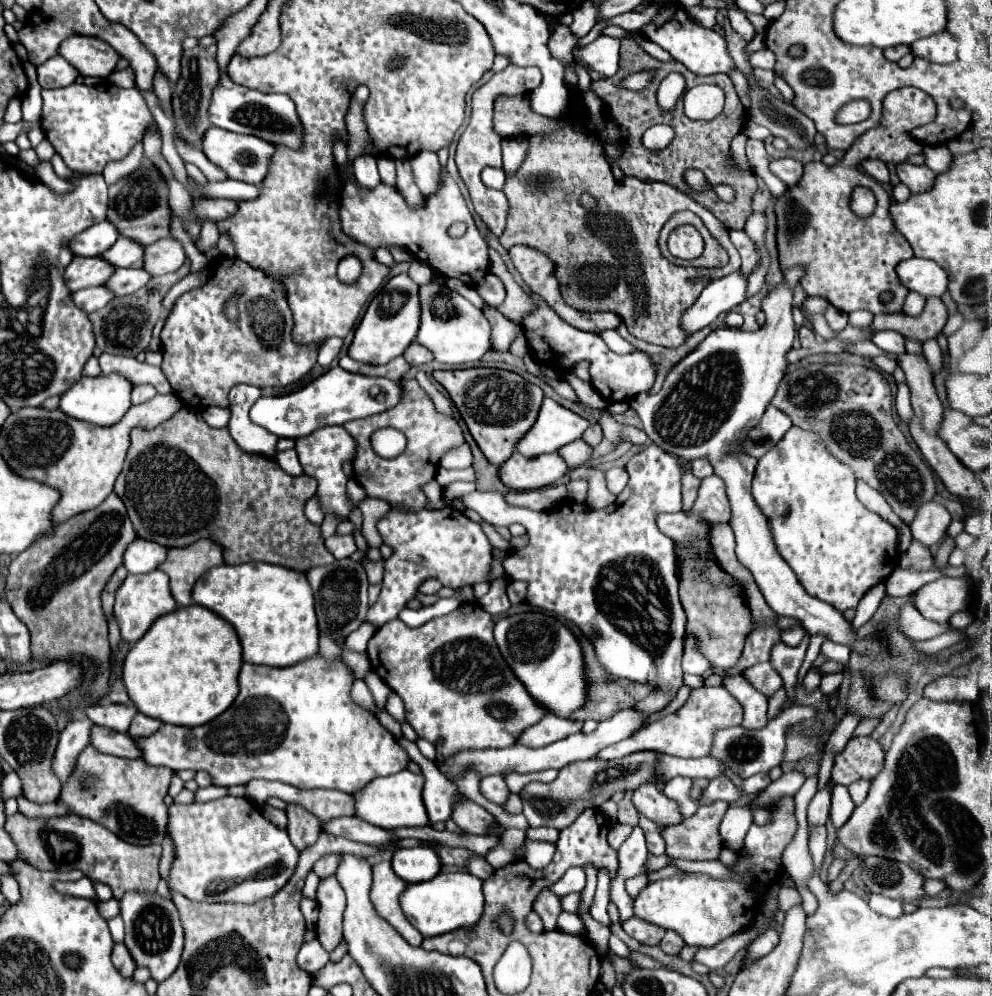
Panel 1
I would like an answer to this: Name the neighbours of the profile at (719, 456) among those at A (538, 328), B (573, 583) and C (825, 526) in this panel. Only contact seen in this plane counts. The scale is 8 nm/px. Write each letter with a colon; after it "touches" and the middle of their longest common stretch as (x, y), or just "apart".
A: touches (637, 394)
B: touches (669, 452)
C: touches (779, 551)

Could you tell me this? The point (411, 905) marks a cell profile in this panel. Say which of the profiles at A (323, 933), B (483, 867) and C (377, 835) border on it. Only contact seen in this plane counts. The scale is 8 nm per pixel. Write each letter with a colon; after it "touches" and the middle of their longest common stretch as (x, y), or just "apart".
A: apart
B: touches (473, 875)
C: apart

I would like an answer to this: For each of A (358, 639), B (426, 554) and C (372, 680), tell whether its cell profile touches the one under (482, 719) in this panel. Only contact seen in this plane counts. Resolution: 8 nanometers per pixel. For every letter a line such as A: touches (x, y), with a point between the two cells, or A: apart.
A: touches (369, 640)
B: touches (386, 623)
C: touches (381, 678)

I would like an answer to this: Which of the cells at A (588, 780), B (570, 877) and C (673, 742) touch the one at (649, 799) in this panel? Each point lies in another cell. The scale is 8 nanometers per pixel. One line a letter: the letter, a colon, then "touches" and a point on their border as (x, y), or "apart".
A: touches (647, 783)
B: apart
C: apart

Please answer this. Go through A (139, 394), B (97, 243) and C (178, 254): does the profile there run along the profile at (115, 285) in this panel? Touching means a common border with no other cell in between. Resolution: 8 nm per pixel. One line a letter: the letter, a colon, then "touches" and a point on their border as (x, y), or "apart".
A: apart
B: apart
C: touches (146, 272)

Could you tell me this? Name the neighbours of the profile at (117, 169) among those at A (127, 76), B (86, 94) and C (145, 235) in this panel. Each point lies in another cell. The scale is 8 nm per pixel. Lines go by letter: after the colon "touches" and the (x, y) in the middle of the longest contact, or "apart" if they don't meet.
A: apart
B: touches (121, 158)
C: touches (128, 175)

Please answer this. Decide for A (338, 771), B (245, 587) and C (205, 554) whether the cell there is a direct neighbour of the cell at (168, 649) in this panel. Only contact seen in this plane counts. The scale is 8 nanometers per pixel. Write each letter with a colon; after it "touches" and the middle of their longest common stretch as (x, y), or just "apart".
A: touches (216, 715)
B: touches (228, 622)
C: touches (184, 606)

